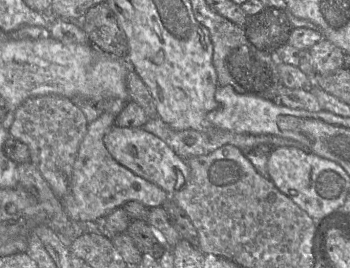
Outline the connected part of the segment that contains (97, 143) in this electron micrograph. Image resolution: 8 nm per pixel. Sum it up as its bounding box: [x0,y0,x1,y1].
[62,112,170,223]

